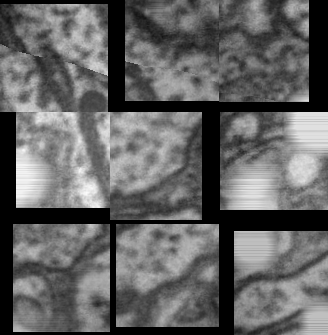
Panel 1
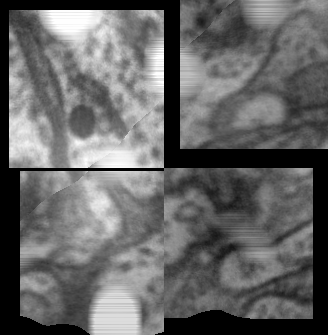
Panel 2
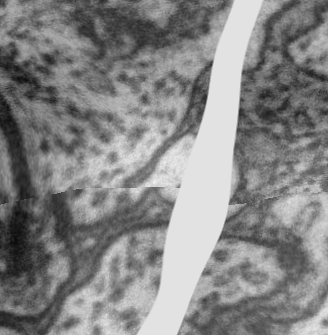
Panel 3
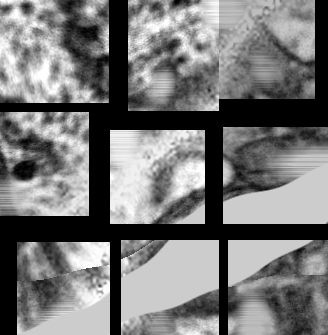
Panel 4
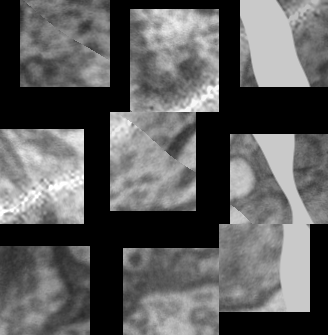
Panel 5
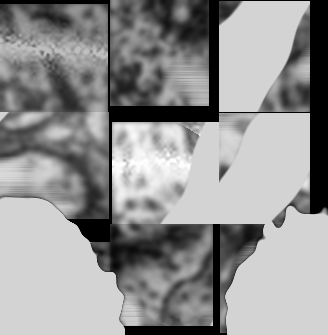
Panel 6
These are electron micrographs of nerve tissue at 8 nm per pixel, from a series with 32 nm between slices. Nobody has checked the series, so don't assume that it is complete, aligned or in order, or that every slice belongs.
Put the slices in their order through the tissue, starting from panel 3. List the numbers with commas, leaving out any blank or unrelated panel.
3, 6, 5, 4, 2, 1

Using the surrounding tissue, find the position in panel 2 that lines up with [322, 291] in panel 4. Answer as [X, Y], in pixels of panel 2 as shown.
[274, 183]

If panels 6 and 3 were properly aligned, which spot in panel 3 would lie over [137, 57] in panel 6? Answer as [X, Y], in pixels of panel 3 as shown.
[13, 40]

